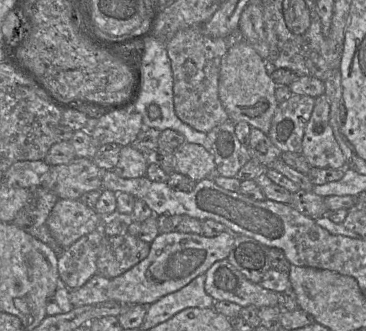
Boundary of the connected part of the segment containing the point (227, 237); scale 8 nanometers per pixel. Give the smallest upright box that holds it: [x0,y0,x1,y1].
[108,230,235,305]

